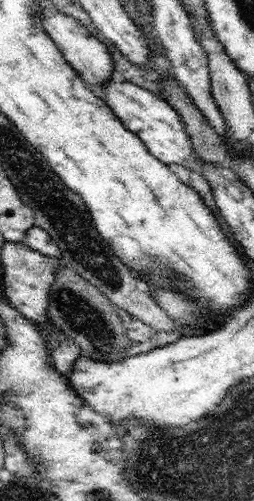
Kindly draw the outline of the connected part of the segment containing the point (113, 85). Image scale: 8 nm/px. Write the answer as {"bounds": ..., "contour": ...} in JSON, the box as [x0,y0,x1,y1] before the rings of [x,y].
{"bounds":[102,76,198,169],"contour":[[[113,76],[104,82],[102,91],[104,101],[113,110],[115,116],[121,120],[127,130],[144,142],[151,155],[167,165],[181,164],[187,169],[198,164],[183,121],[165,98],[135,83],[116,80]]]}

